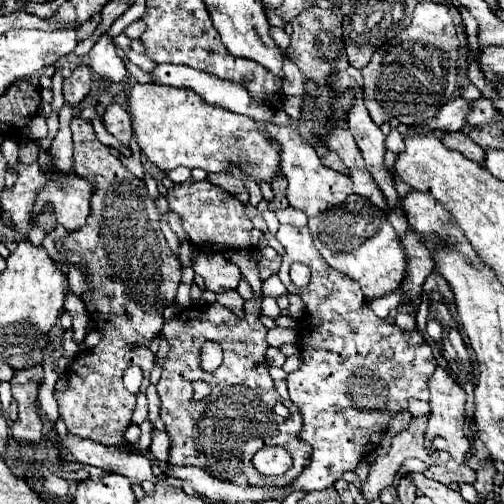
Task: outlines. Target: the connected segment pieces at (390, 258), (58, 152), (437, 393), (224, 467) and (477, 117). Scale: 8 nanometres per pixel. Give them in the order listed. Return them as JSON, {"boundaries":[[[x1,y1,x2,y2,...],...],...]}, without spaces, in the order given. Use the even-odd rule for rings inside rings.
{"boundaries":[[[350,194,344,204,326,208,318,216,308,220,314,246,328,262,328,266,348,274,362,286,366,300,374,300,392,294,404,278,404,248,396,240,396,230,388,222,386,212,368,204,362,196]],[[66,104,60,112,60,132,52,140,52,146,50,146,50,154,54,158,54,164,64,174,74,172,74,168,72,168,72,136,70,136,70,120,72,118,74,118,72,106]],[[440,366,432,374,432,380,428,380,428,388,430,388,428,430,432,430,434,436,442,436,448,442,450,456,458,464,464,464,466,452,470,450,470,442,464,432,466,392]],[[252,298,244,304,244,318,238,318,234,312,230,312,228,308,224,308,222,304,206,304,206,306,198,306,198,308,186,308,186,310,180,310,176,316,172,316,168,322,164,322,162,330,158,336,164,336,170,344,170,352,166,354,164,358,164,364,162,364,162,378,158,382,158,394,160,394,160,400,162,400,162,410,160,410,160,416,166,424,166,430,172,438,172,448,170,448,170,456,168,456,168,462,174,464,174,466,198,466,202,470,206,470,208,474,224,480,224,482,232,482,236,486,258,486,258,488,282,488,282,486,288,486,292,484,300,472,310,464,310,456,312,456,312,446,308,442,304,442,300,438,300,430,302,430,302,416,300,416,300,410,290,402,290,400,284,400,276,388,274,388,274,382,268,374,268,364,266,364,266,350,268,350,268,344,266,344,266,328,264,324,260,322,260,300],[206,340,212,340,212,342,218,342,224,350,224,362,222,366,216,370,216,372,204,372,200,366,198,366,198,354,200,354,200,348],[192,380,206,380,210,382,212,386,212,394,204,400,198,400,194,402,192,398],[278,402,284,402,292,416,286,420,286,418,280,418,276,412,274,412,274,406],[264,446,282,446,290,452,292,456,292,468,288,472,284,472,282,476,264,476,260,474,254,464,252,464,252,456,264,448]],[[480,98,480,100,476,100,474,104,472,104,472,112,468,114,468,118,466,118,466,124,470,124,470,126,476,126,476,124,486,124,486,122,490,122,490,120,500,120,502,116,494,110,494,106,488,102,488,100,484,100,484,98]]]}

